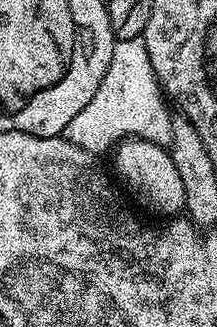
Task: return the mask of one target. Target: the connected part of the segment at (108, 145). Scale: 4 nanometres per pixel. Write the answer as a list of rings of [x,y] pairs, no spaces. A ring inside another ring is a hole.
[[[117,40],[112,48],[112,60],[108,64],[106,79],[100,84],[100,88],[96,88],[96,96],[92,96],[92,100],[88,100],[88,104],[84,104],[84,108],[80,108],[76,116],[72,116],[64,136],[95,156],[102,156],[105,150],[106,153],[113,151],[114,147],[126,138],[139,138],[157,146],[169,147],[172,140],[172,112],[169,112],[166,106],[168,107],[168,102],[158,84],[158,77],[154,74],[152,60],[148,60],[148,48],[144,40]]]

